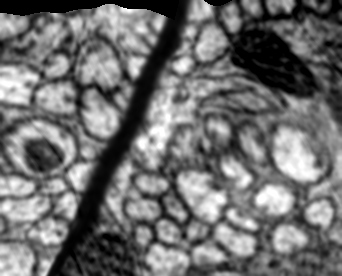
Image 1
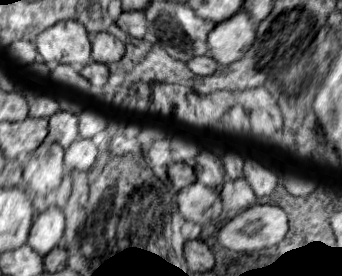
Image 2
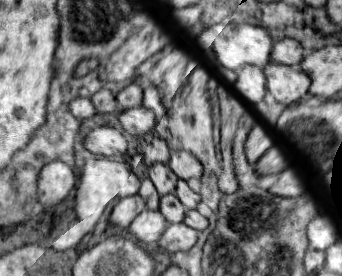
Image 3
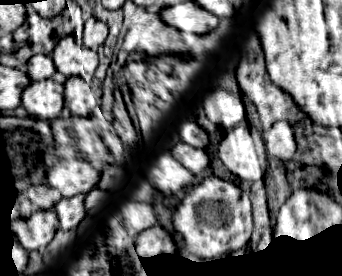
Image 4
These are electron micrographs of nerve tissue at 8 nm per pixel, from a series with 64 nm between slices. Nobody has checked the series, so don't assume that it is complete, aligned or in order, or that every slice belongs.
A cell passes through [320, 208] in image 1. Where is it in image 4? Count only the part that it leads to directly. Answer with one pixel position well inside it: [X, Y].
[280, 142]

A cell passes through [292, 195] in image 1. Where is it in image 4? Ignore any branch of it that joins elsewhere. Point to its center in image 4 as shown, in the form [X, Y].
[226, 111]

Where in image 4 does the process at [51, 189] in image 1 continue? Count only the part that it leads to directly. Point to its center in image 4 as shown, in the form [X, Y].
[41, 197]

